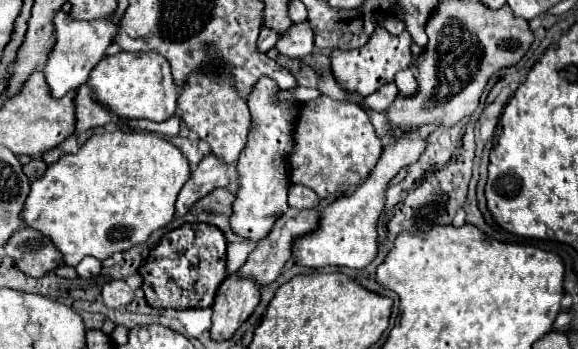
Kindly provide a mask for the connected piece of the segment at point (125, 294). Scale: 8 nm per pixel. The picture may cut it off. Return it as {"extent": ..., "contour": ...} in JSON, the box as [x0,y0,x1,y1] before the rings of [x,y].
{"extent":[102,280,136,308],"contour":[[[110,280],[102,288],[102,300],[108,308],[122,308],[134,300],[136,292],[124,280]]]}

